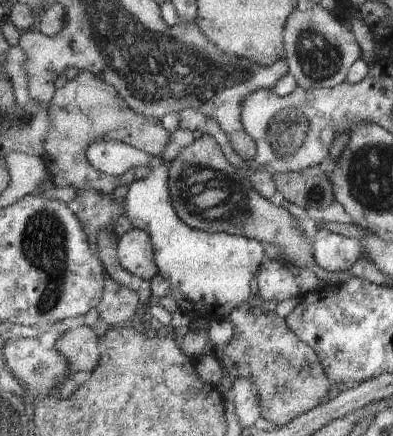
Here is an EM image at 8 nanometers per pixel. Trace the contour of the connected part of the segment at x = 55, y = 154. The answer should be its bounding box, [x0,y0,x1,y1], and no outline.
[45,70,171,194]

